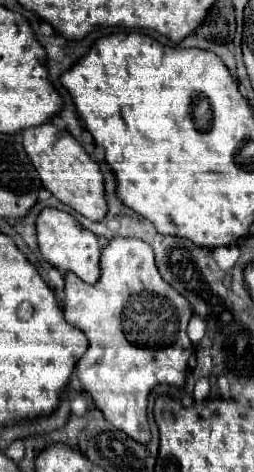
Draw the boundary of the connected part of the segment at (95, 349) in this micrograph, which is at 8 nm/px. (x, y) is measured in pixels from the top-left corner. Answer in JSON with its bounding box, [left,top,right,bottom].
[65,239,195,443]

